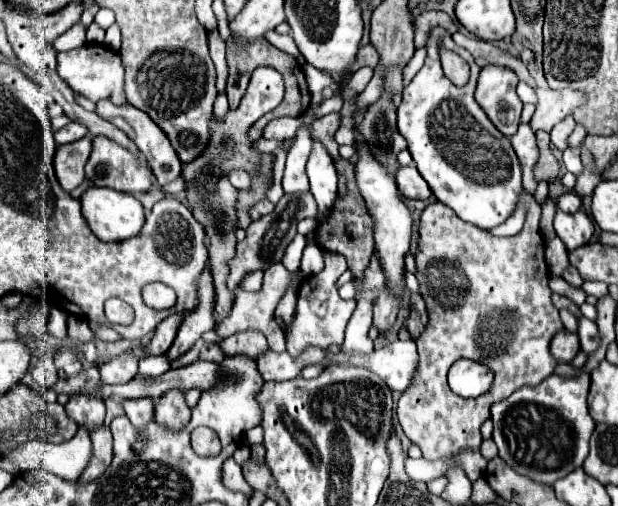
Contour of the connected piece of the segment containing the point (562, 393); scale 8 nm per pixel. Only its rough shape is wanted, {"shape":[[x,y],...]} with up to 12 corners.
{"shape":[[590,375],[492,405],[498,455],[552,485],[582,467]]}

